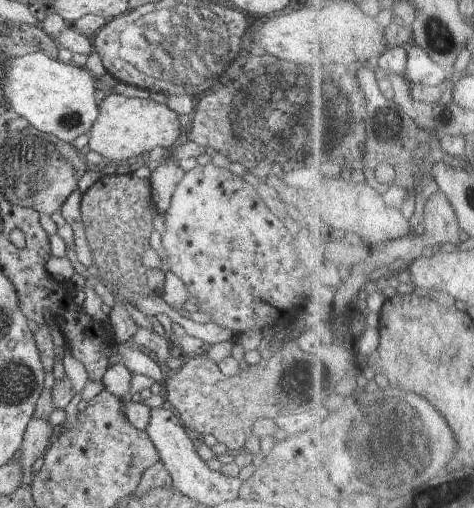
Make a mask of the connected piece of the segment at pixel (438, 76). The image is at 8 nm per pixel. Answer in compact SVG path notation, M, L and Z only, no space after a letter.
M418 43L408 45L410 53L409 67L404 75L413 83L424 83L430 86L441 85L446 79L450 69L437 63L426 49Z

